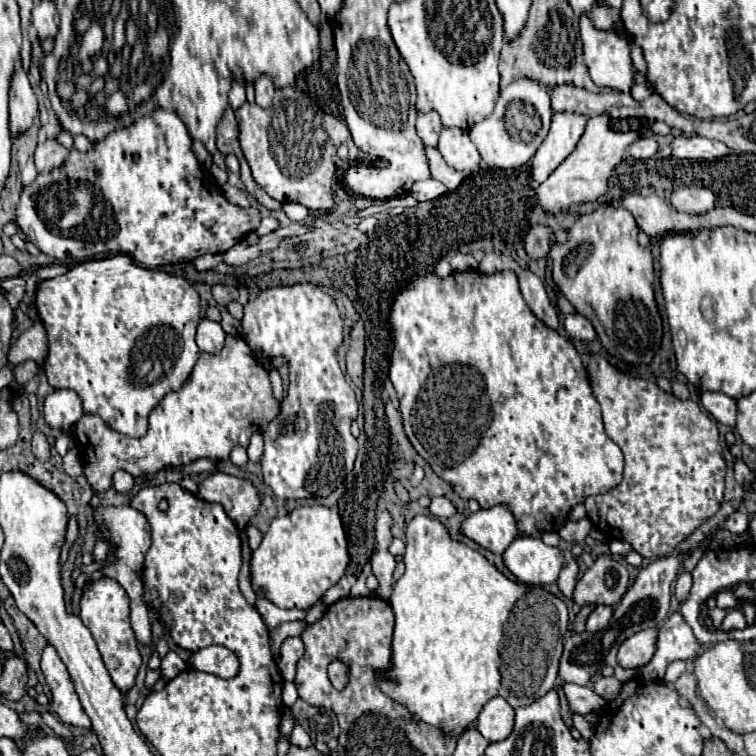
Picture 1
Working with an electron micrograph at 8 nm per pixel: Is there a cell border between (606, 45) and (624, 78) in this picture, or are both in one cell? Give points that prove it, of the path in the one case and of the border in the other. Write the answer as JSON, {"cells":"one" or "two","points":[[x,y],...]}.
{"cells":"one","points":[[613,73]]}

